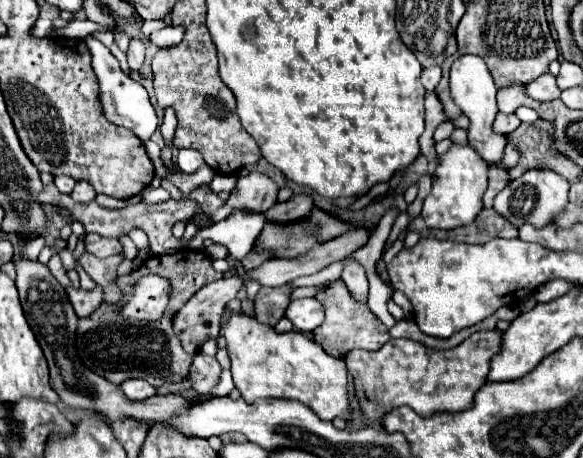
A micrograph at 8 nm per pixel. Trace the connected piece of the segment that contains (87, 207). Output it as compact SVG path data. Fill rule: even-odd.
M53 182L43 186L43 190L39 194L39 204L67 208L71 212L71 222L81 222L85 232L95 232L95 234L105 236L105 238L119 238L119 236L129 234L133 228L141 228L147 234L147 238L151 242L151 250L155 256L171 254L171 252L177 252L181 248L179 240L173 238L171 228L175 222L187 220L187 216L191 216L191 212L195 212L195 208L199 208L197 202L193 202L189 198L181 198L181 202L161 202L161 204L143 204L141 202L135 206L125 206L121 210L109 210L109 208L101 208L95 200L87 202L87 204L75 202L71 196L61 194Z

